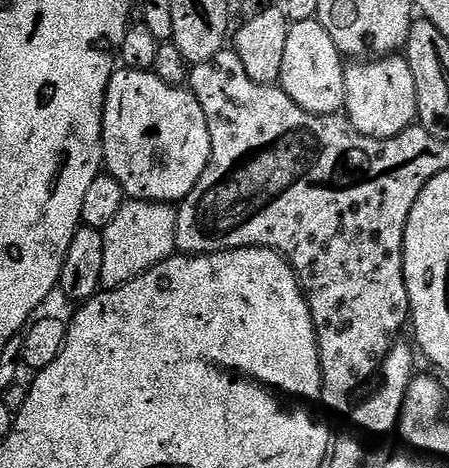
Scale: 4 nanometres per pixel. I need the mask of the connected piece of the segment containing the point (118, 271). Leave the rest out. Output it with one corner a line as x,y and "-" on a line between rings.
125,200
123,207
102,231
103,259
101,286
105,290
121,289
126,283
138,279
158,263
177,252
176,209
162,201

